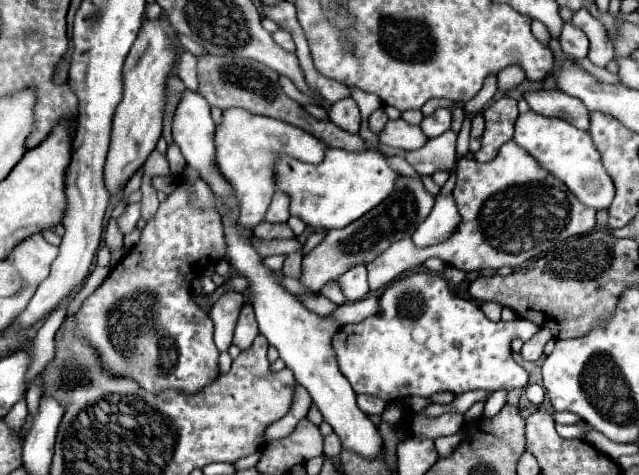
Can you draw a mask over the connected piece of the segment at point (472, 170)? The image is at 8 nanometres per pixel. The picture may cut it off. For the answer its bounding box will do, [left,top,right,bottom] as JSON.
[367,140,595,292]

